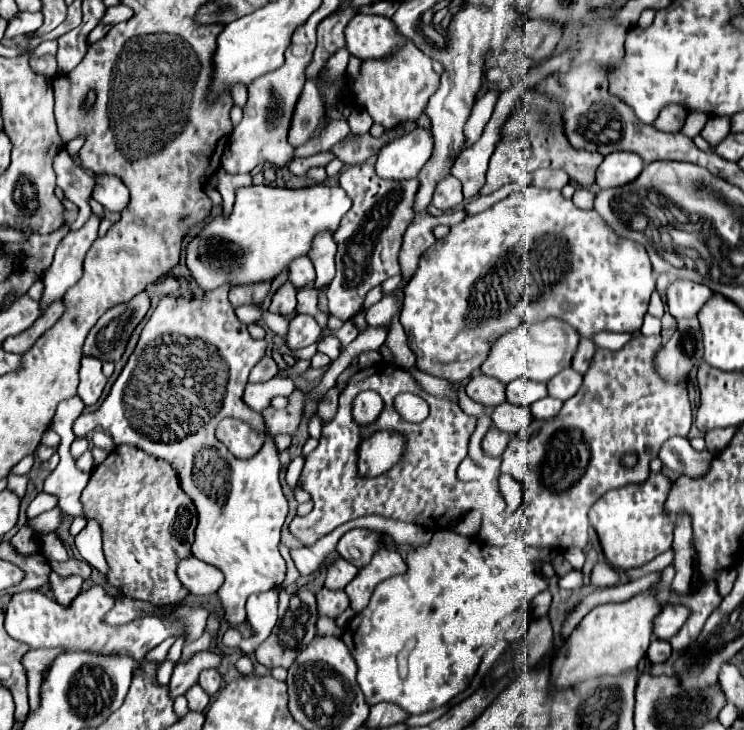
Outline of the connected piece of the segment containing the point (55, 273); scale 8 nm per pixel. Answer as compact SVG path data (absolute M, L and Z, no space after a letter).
M91 214L91 218L85 222L83 228L69 232L57 246L55 260L49 268L49 274L45 274L43 284L45 292L41 298L41 310L47 308L49 302L63 298L63 294L79 282L83 276L83 260L87 250L97 238L97 228L99 228L99 218Z

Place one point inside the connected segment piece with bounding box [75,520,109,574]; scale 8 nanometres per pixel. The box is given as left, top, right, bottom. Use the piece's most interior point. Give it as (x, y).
(88, 541)

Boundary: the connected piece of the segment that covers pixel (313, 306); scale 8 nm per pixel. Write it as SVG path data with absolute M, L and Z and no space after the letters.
M301 288L297 292L297 312L313 314L313 316L319 314L317 298L319 298L319 290L315 290L315 288Z

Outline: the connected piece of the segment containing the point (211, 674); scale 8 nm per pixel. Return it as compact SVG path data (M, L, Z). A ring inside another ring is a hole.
M213 668L203 670L201 676L199 676L199 686L201 686L209 696L215 694L215 692L221 688L221 674L219 674L217 670L213 670Z

